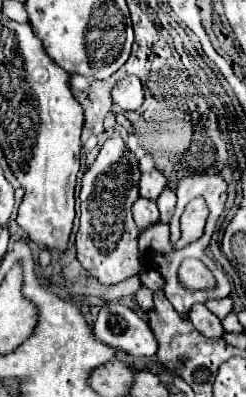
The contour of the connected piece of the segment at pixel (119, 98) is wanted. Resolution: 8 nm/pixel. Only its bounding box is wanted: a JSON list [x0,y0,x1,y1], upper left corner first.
[113,76,143,110]

